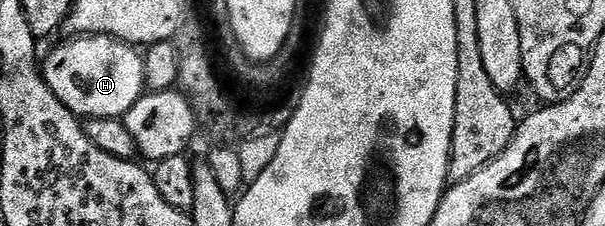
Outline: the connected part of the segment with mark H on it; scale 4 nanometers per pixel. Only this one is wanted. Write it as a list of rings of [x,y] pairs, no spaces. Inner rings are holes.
[[[82,35],[70,38],[43,59],[45,84],[67,105],[67,109],[85,119],[120,119],[146,94],[145,60],[138,48],[106,35]]]

